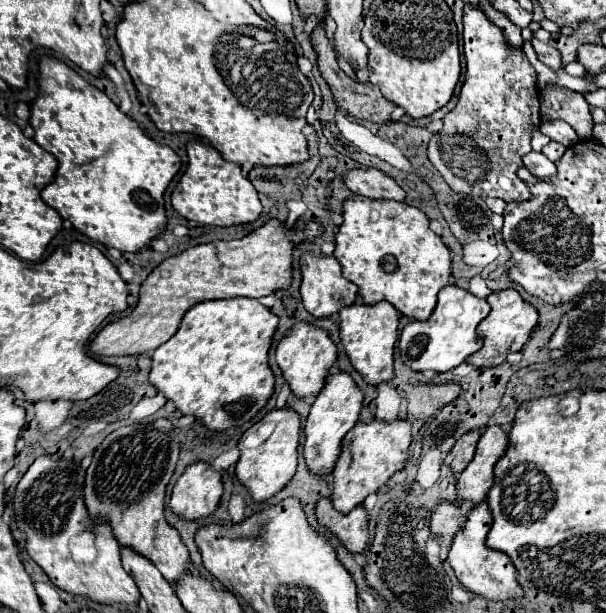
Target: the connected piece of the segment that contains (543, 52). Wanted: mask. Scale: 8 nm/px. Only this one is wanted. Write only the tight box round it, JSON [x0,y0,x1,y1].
[531,39,563,71]

